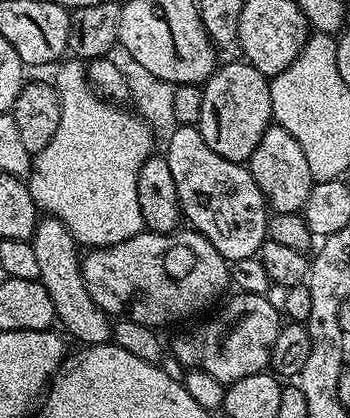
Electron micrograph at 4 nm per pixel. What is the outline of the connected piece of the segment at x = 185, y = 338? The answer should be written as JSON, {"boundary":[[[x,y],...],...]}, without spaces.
{"boundary":[[[230,294],[220,304],[217,315],[183,332],[174,341],[173,355],[182,363],[182,368],[211,373],[211,377],[228,385],[243,377],[262,374],[269,367],[271,349],[283,326],[282,312],[273,307],[264,294],[236,294]]]}

